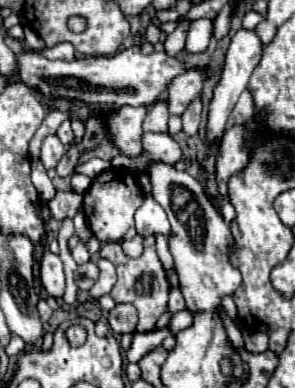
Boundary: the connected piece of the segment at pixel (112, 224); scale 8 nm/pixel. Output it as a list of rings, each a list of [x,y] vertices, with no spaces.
[[[106,169],[102,171],[90,185],[90,189],[84,193],[84,217],[90,225],[90,231],[94,237],[98,237],[100,243],[120,241],[130,227],[134,227],[134,213],[142,205],[142,189],[134,177],[134,173],[126,169]]]

